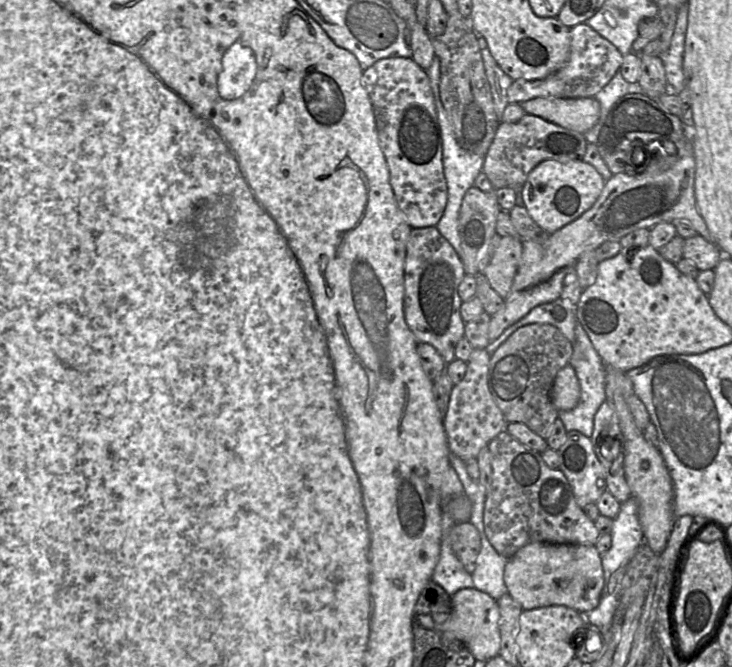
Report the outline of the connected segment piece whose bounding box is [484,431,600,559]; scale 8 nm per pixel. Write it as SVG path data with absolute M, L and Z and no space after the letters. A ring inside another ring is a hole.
M507 431L501 432L487 445L491 455L492 483L484 507L484 530L498 554L510 559L523 546L532 542L595 545L599 532L575 501L571 486L560 469L551 469L541 453L520 443Z

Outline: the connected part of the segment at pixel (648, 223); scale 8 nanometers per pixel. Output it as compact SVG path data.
M687 154L661 172L613 174L606 181L593 206L551 234L544 243L522 239L522 256L510 292L504 299L503 308L490 318L490 342L497 339L506 328L519 321L534 307L558 299L561 296L565 275L575 269L584 253L596 250L604 242L619 241L637 229L650 229L661 222L682 220L692 225L700 236L715 244L715 238L696 204L695 170L694 155Z

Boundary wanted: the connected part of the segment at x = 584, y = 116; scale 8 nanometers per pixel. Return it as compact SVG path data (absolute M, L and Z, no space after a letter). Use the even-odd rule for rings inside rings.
M538 97L519 105L526 114L538 116L582 134L591 129L600 116L600 104L594 97Z

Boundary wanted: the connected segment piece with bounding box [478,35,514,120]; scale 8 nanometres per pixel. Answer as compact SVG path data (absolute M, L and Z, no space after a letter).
M478 35L478 41L481 49L485 73L493 97L494 109L498 119L501 120L504 109L508 105L507 91L514 80L499 67L487 48L484 38Z

